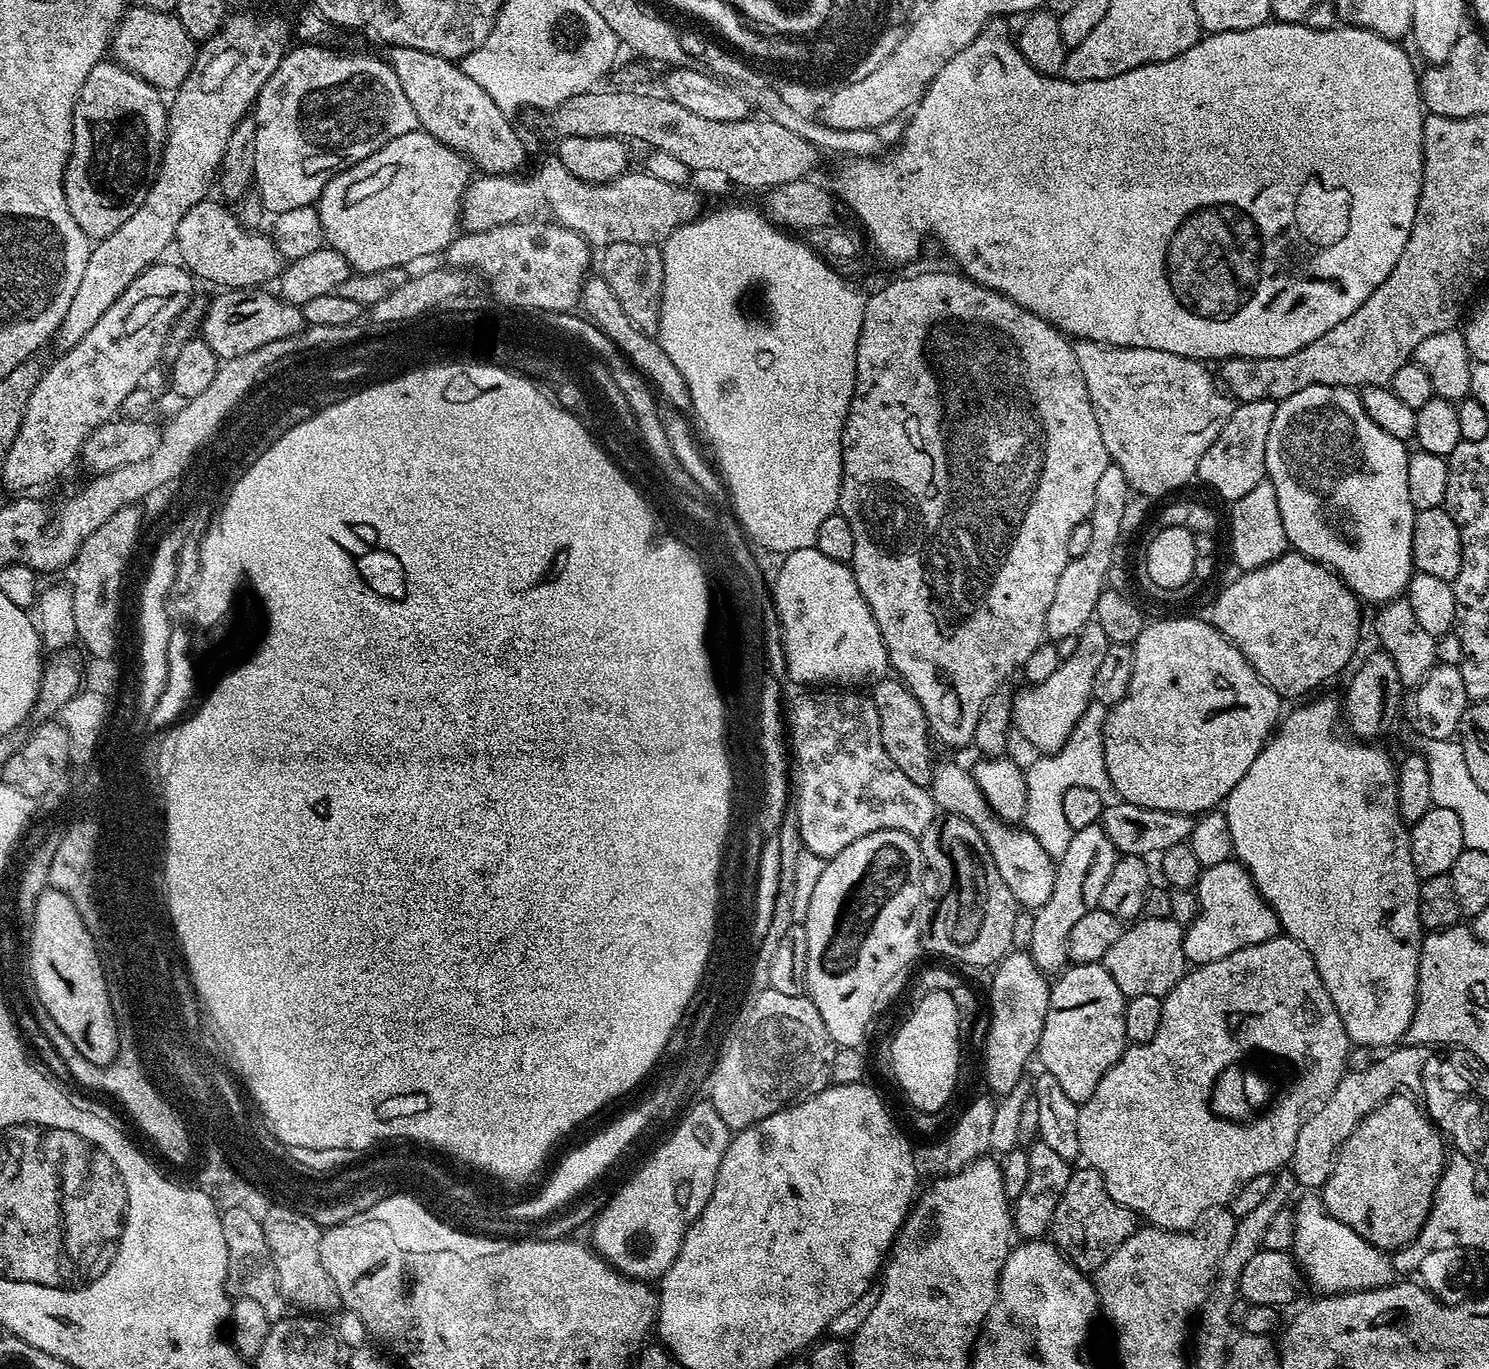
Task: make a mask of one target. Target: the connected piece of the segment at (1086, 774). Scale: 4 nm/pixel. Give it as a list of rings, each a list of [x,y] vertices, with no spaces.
[[[1092,706],[1083,718],[1076,723],[1076,729],[1070,738],[1056,752],[1040,754],[1032,765],[1027,765],[1024,781],[1026,782],[1026,810],[1022,821],[1023,827],[1038,840],[1046,854],[1059,858],[1066,854],[1070,846],[1073,831],[1070,822],[1062,814],[1062,794],[1070,786],[1090,786],[1103,793],[1111,789],[1112,783],[1106,774],[1106,754],[1104,753],[1104,718],[1103,707]]]

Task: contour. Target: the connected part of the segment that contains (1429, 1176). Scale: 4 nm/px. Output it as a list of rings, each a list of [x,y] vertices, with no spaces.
[[[1407,1094],[1391,1096],[1368,1113],[1350,1138],[1340,1145],[1332,1162],[1330,1178],[1322,1189],[1324,1209],[1375,1248],[1393,1250],[1404,1248],[1407,1244],[1409,1247],[1430,1214],[1445,1163],[1446,1141],[1427,1111]]]

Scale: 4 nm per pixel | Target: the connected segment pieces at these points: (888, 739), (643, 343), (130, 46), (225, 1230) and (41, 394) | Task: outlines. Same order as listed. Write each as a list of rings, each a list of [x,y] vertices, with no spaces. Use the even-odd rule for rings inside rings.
[[[885,678],[878,683],[871,685],[870,695],[874,706],[878,710],[878,726],[882,734],[882,746],[886,746],[886,754],[910,778],[915,784],[931,785],[933,737],[930,735],[928,719],[914,694],[899,679]]]
[[[592,274],[584,281],[584,288],[580,292],[579,307],[583,315],[600,328],[606,338],[612,340],[615,351],[620,354],[641,374],[646,374],[647,379],[654,385],[655,391],[665,396],[672,403],[671,407],[676,410],[688,410],[692,407],[690,390],[686,386],[686,380],[682,374],[678,374],[678,366],[670,362],[670,354],[662,350],[659,339],[655,335],[643,332],[622,310],[618,298],[614,298],[614,290],[604,281],[603,275]]]
[[[143,6],[129,7],[112,34],[111,55],[116,63],[126,70],[138,74],[150,86],[159,88],[161,93],[172,94],[186,82],[186,74],[196,61],[197,41],[186,34],[179,18],[170,12],[155,12]]]
[[[240,1209],[228,1212],[227,1216],[221,1218],[220,1221],[222,1222],[222,1238],[226,1238],[228,1251],[226,1287],[229,1293],[236,1298],[250,1298],[253,1302],[258,1302],[258,1306],[262,1306],[262,1310],[266,1310],[269,1314],[283,1313],[286,1303],[279,1290],[278,1274],[275,1273],[274,1260],[271,1258],[270,1246],[267,1245],[263,1234],[263,1226]]]
[[[157,262],[136,276],[124,293],[116,299],[114,306],[98,318],[98,322],[69,352],[60,352],[52,365],[47,365],[41,375],[38,386],[30,394],[30,402],[26,406],[26,414],[22,418],[22,426],[18,430],[18,438],[14,438],[14,446],[6,454],[6,462],[2,465],[4,484],[12,494],[20,494],[23,488],[40,488],[51,480],[56,480],[68,467],[77,463],[80,447],[98,426],[113,419],[120,412],[122,402],[126,402],[126,394],[130,390],[141,387],[145,383],[144,375],[155,366],[164,352],[164,343],[172,332],[172,323],[183,317],[189,304],[193,303],[192,283],[194,277],[187,268],[179,263],[164,264]]]

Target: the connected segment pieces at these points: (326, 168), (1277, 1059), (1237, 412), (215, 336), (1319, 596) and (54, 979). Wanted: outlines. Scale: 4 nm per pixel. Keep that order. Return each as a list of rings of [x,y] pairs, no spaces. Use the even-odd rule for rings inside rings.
[[[304,42],[296,46],[300,48],[293,47],[285,52],[278,70],[274,70],[274,74],[270,74],[266,86],[262,86],[260,97],[257,98],[254,105],[254,115],[258,126],[258,139],[256,139],[254,153],[254,174],[256,175],[254,186],[260,192],[266,210],[273,214],[294,210],[298,206],[307,204],[315,205],[319,201],[326,182],[333,180],[338,173],[370,158],[370,154],[382,150],[382,146],[386,146],[386,142],[394,142],[394,138],[402,138],[402,134],[410,134],[420,128],[418,114],[414,114],[414,106],[410,106],[410,98],[406,98],[406,90],[402,90],[402,82],[398,82],[398,74],[394,74],[392,65],[383,55],[371,56],[368,52],[335,52],[332,48],[323,48],[324,46],[320,42]]]
[[[1278,934],[1266,942],[1258,942],[1254,946],[1246,946],[1242,950],[1234,950],[1234,954],[1226,954],[1226,958],[1218,958],[1218,962],[1210,962],[1209,964],[1193,967],[1184,973],[1184,977],[1180,979],[1178,986],[1174,986],[1174,990],[1170,990],[1167,996],[1163,997],[1163,1002],[1162,1022],[1158,1022],[1158,1034],[1154,1034],[1154,1038],[1150,1038],[1150,1042],[1145,1044],[1129,1043],[1118,1058],[1118,1062],[1114,1066],[1110,1066],[1110,1070],[1106,1070],[1106,1074],[1102,1078],[1102,1082],[1098,1082],[1094,1094],[1090,1094],[1090,1098],[1080,1105],[1078,1146],[1080,1147],[1080,1156],[1083,1163],[1087,1167],[1096,1168],[1098,1174],[1102,1174],[1102,1182],[1106,1186],[1110,1198],[1114,1198],[1114,1202],[1118,1202],[1123,1208],[1129,1208],[1130,1211],[1136,1213],[1137,1217],[1144,1219],[1145,1216],[1148,1219],[1145,1221],[1153,1228],[1164,1228],[1168,1232],[1187,1232],[1201,1223],[1206,1214],[1211,1213],[1213,1210],[1223,1209],[1247,1180],[1258,1178],[1258,1174],[1275,1174],[1291,1161],[1294,1154],[1294,1142],[1298,1142],[1298,1130],[1309,1115],[1315,1112],[1324,1101],[1328,1100],[1330,1094],[1334,1094],[1338,1082],[1343,1078],[1346,1069],[1349,1067],[1348,1048],[1350,1049],[1350,1041],[1346,1034],[1346,1026],[1342,1026],[1342,1018],[1338,1014],[1338,1010],[1334,1006],[1334,1002],[1330,998],[1322,978],[1318,975],[1318,966],[1314,962],[1314,958],[1310,955],[1308,949],[1303,948],[1297,940],[1292,940],[1289,936],[1283,934]]]
[[[1275,400],[1237,403],[1222,426],[1222,434],[1218,434],[1206,454],[1202,454],[1196,467],[1198,480],[1209,484],[1227,502],[1235,502],[1242,498],[1242,494],[1250,494],[1258,482],[1266,479],[1266,438],[1270,438],[1276,405]]]
[[[224,290],[211,305],[207,305],[202,321],[202,339],[216,351],[221,361],[245,358],[248,353],[259,353],[275,340],[291,341],[306,328],[303,307],[272,297],[268,290]]]
[[[1289,550],[1283,556],[1279,556],[1274,562],[1270,562],[1261,568],[1255,568],[1249,572],[1241,571],[1237,580],[1232,580],[1220,593],[1216,596],[1216,601],[1212,604],[1212,616],[1210,615],[1210,623],[1213,624],[1227,640],[1238,649],[1246,658],[1246,662],[1250,662],[1250,666],[1259,674],[1259,676],[1268,683],[1281,698],[1288,696],[1304,696],[1307,697],[1311,688],[1319,686],[1323,680],[1328,680],[1331,676],[1336,676],[1348,663],[1352,660],[1352,655],[1356,652],[1356,643],[1360,640],[1360,608],[1361,601],[1358,597],[1344,585],[1344,581],[1340,579],[1336,573],[1324,567],[1316,560],[1306,558],[1302,553],[1295,550]]]
[[[55,893],[40,901],[33,939],[33,972],[44,1003],[51,1008],[67,1038],[89,1059],[114,1062],[119,1050],[119,1032],[107,993],[107,979],[69,901]]]

